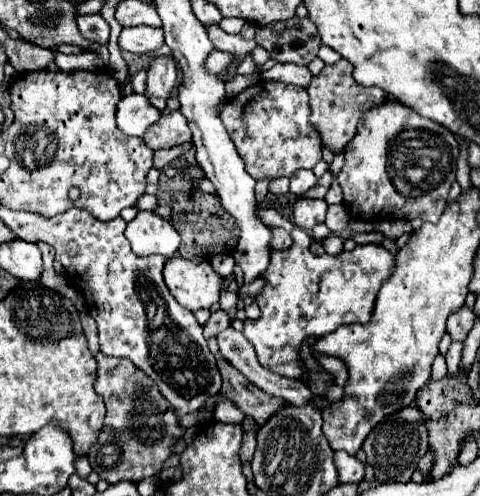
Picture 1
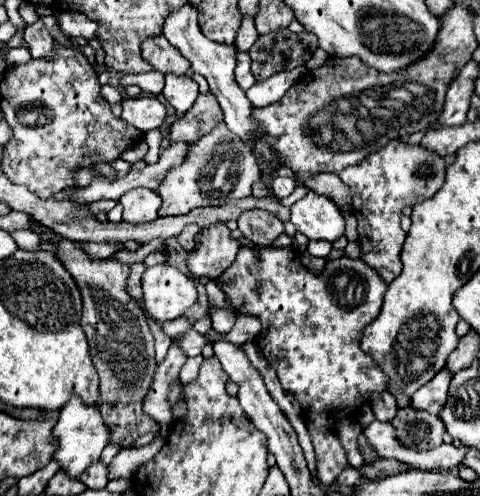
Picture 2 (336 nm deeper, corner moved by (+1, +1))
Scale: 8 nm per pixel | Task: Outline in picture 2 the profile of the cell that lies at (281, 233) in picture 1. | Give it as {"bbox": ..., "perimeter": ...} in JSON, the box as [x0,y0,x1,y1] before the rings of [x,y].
{"bbox":[238,210,284,246],"perimeter":[[[248,210],[238,218],[238,230],[250,242],[270,246],[284,232],[284,224],[266,210]]]}

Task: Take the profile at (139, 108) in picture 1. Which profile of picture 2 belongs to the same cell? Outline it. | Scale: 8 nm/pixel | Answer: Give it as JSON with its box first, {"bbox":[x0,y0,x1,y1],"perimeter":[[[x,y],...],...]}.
{"bbox":[122,96,166,132],"perimeter":[[[138,96],[122,100],[122,120],[134,128],[148,132],[158,128],[166,118],[166,106],[154,96]]]}

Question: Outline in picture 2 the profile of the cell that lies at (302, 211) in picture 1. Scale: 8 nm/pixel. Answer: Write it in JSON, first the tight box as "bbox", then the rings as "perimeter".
{"bbox":[290,192,344,242],"perimeter":[[[308,192],[302,200],[290,206],[290,222],[310,240],[334,242],[344,234],[344,218],[336,204],[326,196]]]}

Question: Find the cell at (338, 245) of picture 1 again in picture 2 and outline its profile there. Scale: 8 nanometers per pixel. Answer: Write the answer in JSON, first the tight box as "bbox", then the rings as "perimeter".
{"bbox":[308,240,332,258],"perimeter":[[[312,240],[312,242],[308,244],[308,252],[310,252],[312,256],[322,256],[322,258],[326,258],[326,256],[330,254],[330,250],[332,250],[332,244],[330,244],[328,240]]]}

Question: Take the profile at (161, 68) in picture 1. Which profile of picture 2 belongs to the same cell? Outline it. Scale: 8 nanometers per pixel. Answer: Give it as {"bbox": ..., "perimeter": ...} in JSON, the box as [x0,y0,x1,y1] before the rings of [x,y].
{"bbox":[142,36,190,74],"perimeter":[[[154,36],[142,42],[142,58],[162,74],[186,74],[190,62],[164,36]]]}

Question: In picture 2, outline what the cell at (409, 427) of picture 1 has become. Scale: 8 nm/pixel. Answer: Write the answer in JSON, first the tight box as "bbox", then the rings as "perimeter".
{"bbox":[392,406,442,452],"perimeter":[[[414,406],[400,408],[392,420],[392,426],[396,430],[398,442],[406,448],[418,448],[420,452],[426,452],[442,444],[442,420]]]}

